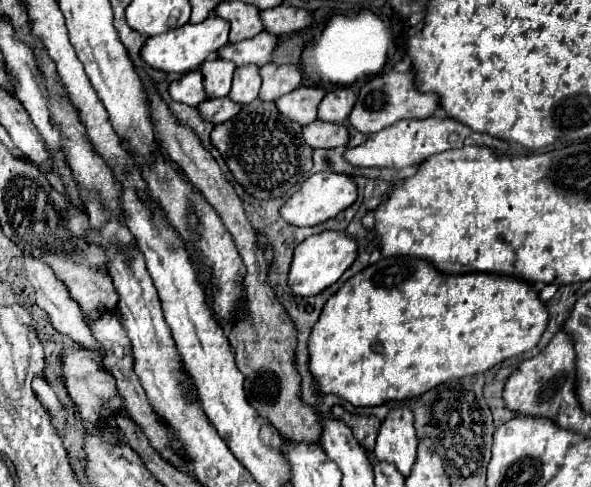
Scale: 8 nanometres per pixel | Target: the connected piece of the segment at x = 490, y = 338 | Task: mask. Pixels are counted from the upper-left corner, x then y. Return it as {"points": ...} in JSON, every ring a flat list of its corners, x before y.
{"points":[[380,258,352,276,324,304,308,338,308,370,322,394,334,394,356,408,380,406,420,396,454,378,480,374,506,358,532,350,548,324,536,286,483,272,442,274,412,258]]}

